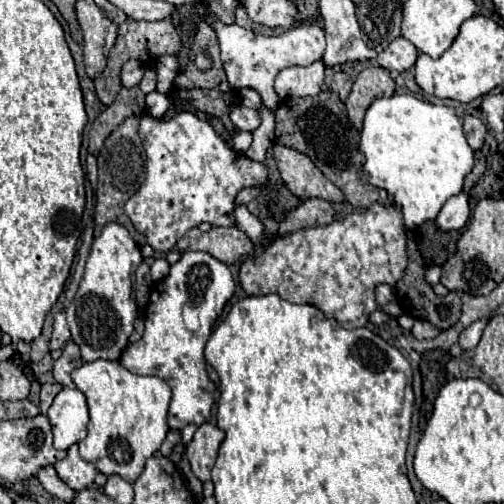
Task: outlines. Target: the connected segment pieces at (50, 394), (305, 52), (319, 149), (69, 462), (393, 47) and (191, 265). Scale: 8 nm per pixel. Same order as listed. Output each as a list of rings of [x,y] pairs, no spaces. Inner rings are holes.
[[[43,384],[41,386],[41,404],[39,404],[39,410],[41,410],[41,414],[47,414],[47,410],[49,410],[49,406],[51,406],[51,402],[53,402],[53,398],[61,392],[61,384]]]
[[[199,2],[197,10],[199,10],[201,20],[205,20],[217,34],[219,48],[221,48],[221,60],[223,60],[223,68],[225,68],[229,86],[233,90],[253,88],[261,96],[261,102],[265,104],[265,108],[269,108],[271,112],[275,112],[279,106],[279,96],[273,90],[273,80],[275,80],[277,72],[281,72],[283,68],[289,68],[289,66],[309,66],[323,58],[325,32],[317,24],[301,24],[297,28],[285,30],[279,36],[261,36],[243,26],[219,22],[217,16],[211,14],[209,6],[203,2]]]
[[[319,92],[317,96],[285,102],[285,108],[275,114],[275,142],[309,156],[355,208],[369,208],[373,202],[381,202],[381,192],[363,180],[365,156],[359,152],[359,132],[349,124],[345,104],[335,92]]]
[[[75,444],[67,450],[67,456],[65,456],[63,460],[55,462],[53,468],[57,470],[57,476],[59,476],[67,486],[71,486],[71,488],[77,490],[77,492],[83,490],[83,488],[93,486],[93,480],[95,480],[95,474],[97,474],[95,464],[85,462],[85,460],[79,456]]]
[[[399,36],[377,56],[377,64],[387,70],[405,72],[415,66],[417,54],[419,54],[417,48],[409,40],[405,40],[403,36]]]
[[[183,252],[171,272],[151,288],[149,308],[145,314],[145,332],[141,340],[123,348],[119,362],[133,374],[159,376],[171,386],[169,428],[181,430],[187,424],[201,426],[211,416],[215,384],[205,372],[205,344],[213,332],[217,318],[235,292],[235,280],[227,264],[207,252]],[[183,308],[193,308],[199,318],[199,330],[189,332],[183,320]]]

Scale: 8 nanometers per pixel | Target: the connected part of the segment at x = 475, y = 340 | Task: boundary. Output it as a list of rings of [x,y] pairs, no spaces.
[[[489,318],[483,320],[483,322],[474,322],[471,326],[467,326],[467,328],[459,334],[459,346],[461,346],[463,350],[475,348],[479,343],[483,330],[488,322]]]

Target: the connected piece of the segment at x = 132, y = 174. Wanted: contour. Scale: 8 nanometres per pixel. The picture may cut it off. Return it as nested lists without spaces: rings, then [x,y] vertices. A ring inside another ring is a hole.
[[[137,116],[127,118],[105,140],[105,146],[103,146],[101,154],[97,156],[97,162],[99,162],[99,184],[97,184],[97,204],[95,204],[95,236],[99,236],[99,232],[103,230],[103,226],[107,222],[117,222],[117,224],[123,224],[131,232],[131,236],[135,238],[135,242],[139,246],[143,246],[145,244],[145,238],[133,228],[131,220],[123,212],[125,202],[137,192],[137,188],[145,180],[145,170],[143,170],[143,144],[141,144],[141,140],[137,136],[137,126],[139,126],[139,118]]]

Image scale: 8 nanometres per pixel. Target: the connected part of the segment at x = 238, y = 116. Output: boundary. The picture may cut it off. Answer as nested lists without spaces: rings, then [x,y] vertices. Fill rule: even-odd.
[[[245,106],[236,107],[230,114],[234,126],[241,131],[253,132],[261,124],[261,116],[258,110]]]

